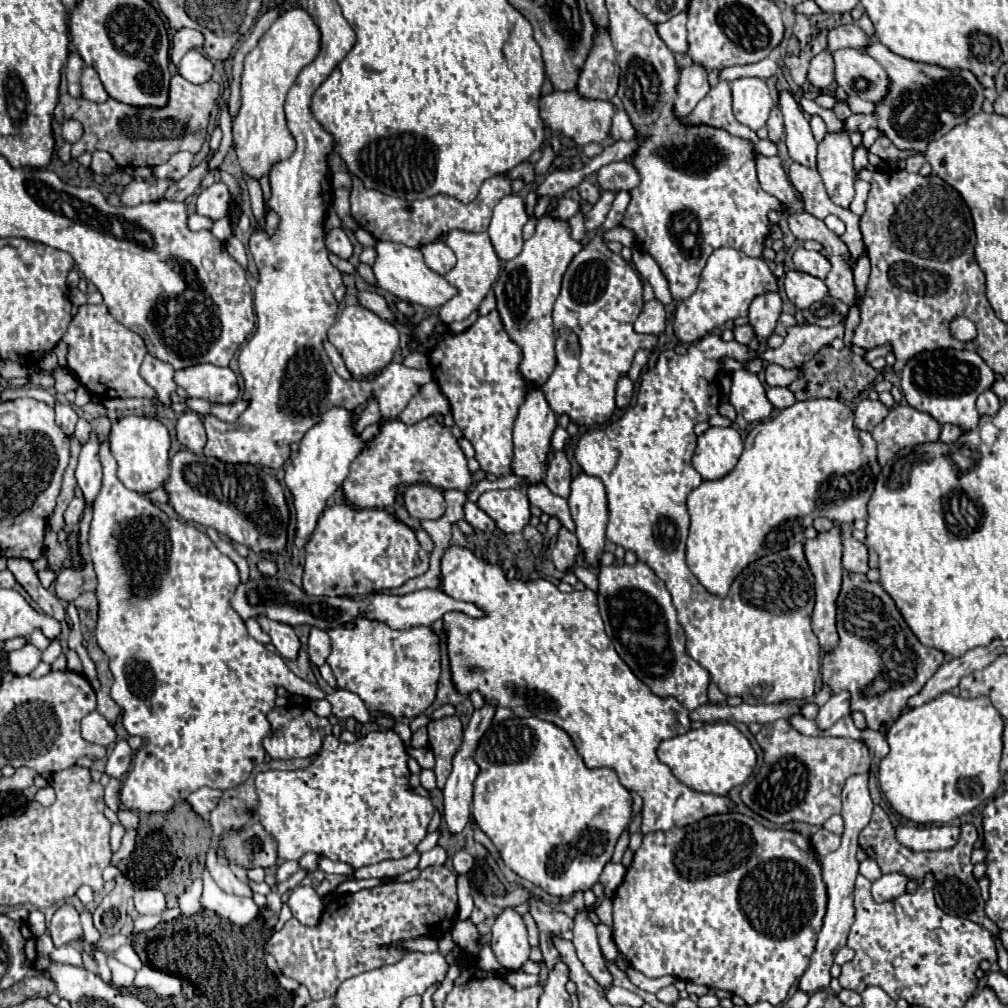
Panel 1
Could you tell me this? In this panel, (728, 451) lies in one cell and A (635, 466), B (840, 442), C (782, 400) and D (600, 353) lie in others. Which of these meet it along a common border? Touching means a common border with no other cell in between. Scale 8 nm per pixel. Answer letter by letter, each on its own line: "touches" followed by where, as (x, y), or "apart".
A: touches (692, 463)
B: touches (733, 468)
C: apart
D: apart

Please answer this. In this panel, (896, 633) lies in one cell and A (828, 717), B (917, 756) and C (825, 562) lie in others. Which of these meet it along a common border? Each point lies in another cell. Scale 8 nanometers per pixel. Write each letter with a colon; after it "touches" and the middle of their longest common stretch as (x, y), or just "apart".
A: touches (849, 697)
B: touches (899, 716)
C: touches (835, 615)

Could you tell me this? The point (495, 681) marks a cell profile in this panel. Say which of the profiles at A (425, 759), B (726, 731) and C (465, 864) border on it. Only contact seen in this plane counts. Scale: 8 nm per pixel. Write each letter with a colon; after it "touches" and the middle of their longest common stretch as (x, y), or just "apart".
A: apart
B: touches (673, 773)
C: apart

